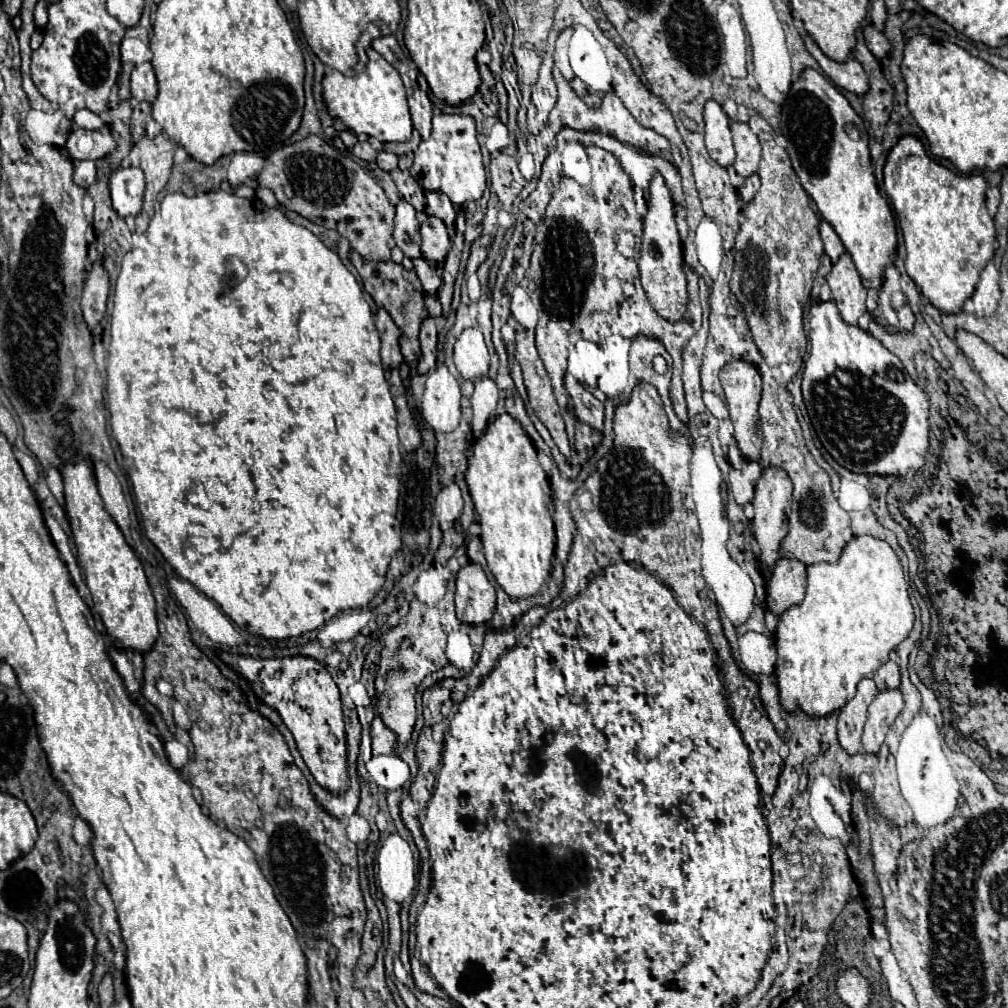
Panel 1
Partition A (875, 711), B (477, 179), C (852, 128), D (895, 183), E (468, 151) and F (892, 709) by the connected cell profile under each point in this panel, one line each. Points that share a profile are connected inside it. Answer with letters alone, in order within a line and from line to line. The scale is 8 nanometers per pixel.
A F
B E
C
D

